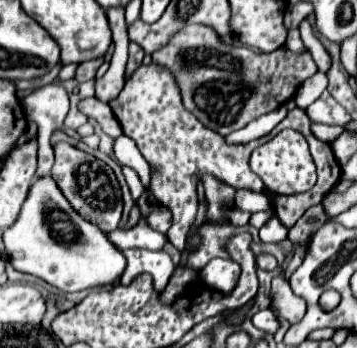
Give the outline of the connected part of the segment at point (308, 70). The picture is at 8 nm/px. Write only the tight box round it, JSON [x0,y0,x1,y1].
[153,24,317,136]

